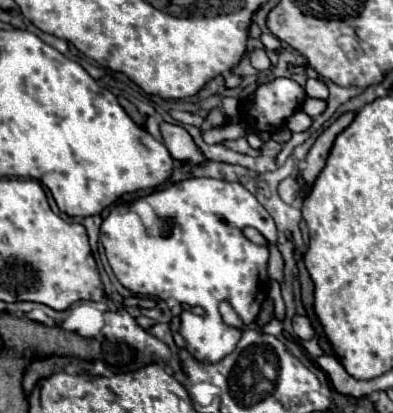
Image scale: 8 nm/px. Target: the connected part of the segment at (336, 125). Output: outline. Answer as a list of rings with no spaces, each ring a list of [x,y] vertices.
[[[344,113],[342,117],[338,117],[328,129],[324,129],[324,133],[314,141],[314,145],[310,147],[308,155],[306,155],[306,167],[302,169],[300,173],[300,179],[302,179],[302,185],[304,187],[312,187],[316,175],[322,171],[324,163],[326,163],[326,157],[328,157],[328,151],[336,139],[336,135],[346,129],[350,125],[350,121],[354,119],[354,113]]]

